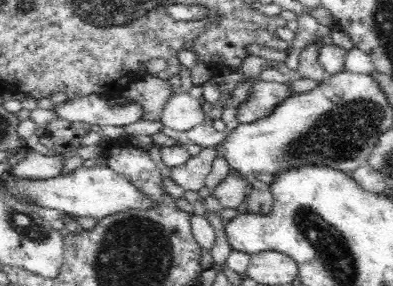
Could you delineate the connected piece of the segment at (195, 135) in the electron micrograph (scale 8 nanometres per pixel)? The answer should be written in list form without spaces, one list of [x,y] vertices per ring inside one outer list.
[[[207,117],[200,125],[197,125],[189,131],[175,131],[171,128],[163,126],[160,132],[163,132],[163,134],[173,138],[180,144],[185,144],[186,146],[194,144],[199,145],[199,147],[202,148],[213,148],[213,146],[221,143],[227,135],[227,131],[215,131],[213,122],[213,119]]]

